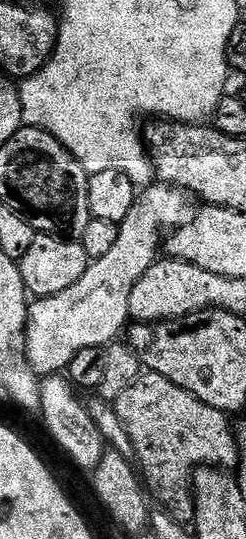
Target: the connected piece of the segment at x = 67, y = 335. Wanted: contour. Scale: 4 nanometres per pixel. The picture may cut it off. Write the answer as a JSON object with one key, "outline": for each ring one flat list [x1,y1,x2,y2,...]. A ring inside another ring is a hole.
{"outline":[[161,182,143,187,137,193,132,210,128,210,128,218,124,218,124,222,119,227,116,246,112,246,112,250,108,250,104,258,93,261,84,278,76,282,76,286,68,286,68,290,60,290,60,294,55,296,35,299,29,305,24,333,24,355,26,363,39,377,45,378,61,373,69,369,72,358,76,358,80,350,102,348,115,343,121,337,118,336,121,332,123,335,130,320,128,298,132,296,132,286,136,286,136,282,144,278,146,271,154,265,155,260,159,259,160,249,164,244,164,234,173,232,179,224,190,219,192,215,190,203,192,203,191,197,181,188,171,188,170,185]]}

